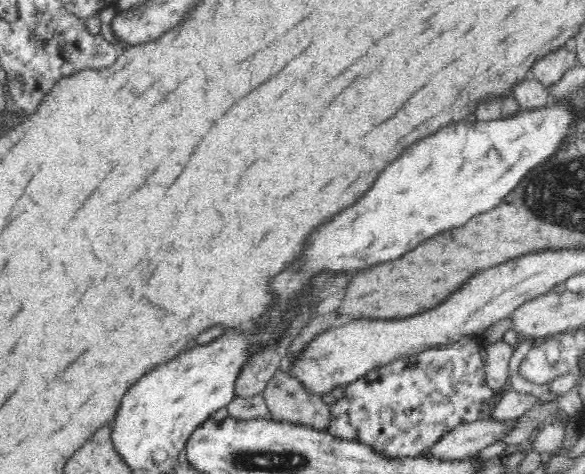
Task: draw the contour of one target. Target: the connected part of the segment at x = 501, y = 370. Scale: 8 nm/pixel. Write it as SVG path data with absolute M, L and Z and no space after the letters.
M505 340L489 342L485 347L484 374L489 387L501 390L509 379L509 365L513 357L514 346Z

